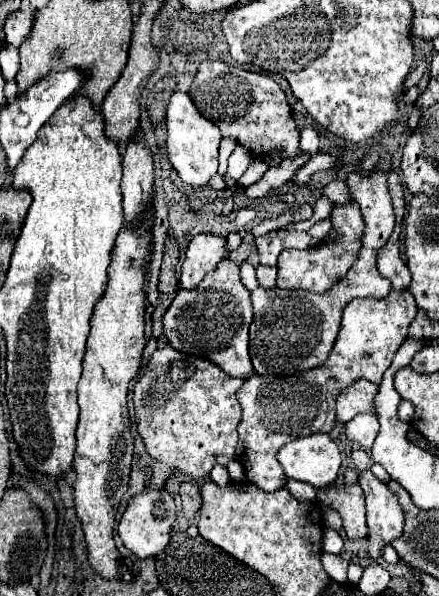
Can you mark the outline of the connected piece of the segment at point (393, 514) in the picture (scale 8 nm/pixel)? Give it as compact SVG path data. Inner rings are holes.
M372 471L360 473L360 487L366 495L366 518L369 527L368 552L372 559L380 559L380 547L402 535L404 515L400 511L396 495L372 475Z

